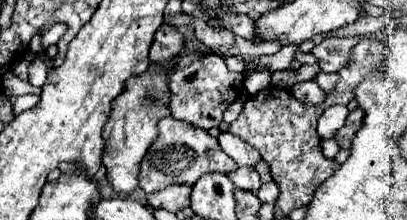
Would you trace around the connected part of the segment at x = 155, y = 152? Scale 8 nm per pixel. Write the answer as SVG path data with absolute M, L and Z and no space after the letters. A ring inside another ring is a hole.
M166 116L158 122L158 138L152 142L152 146L148 148L148 152L140 162L138 180L140 180L140 188L148 194L148 192L164 190L166 186L172 184L192 186L206 172L220 172L228 176L236 172L236 168L238 164L228 154L224 154L218 140L210 136L204 128Z

